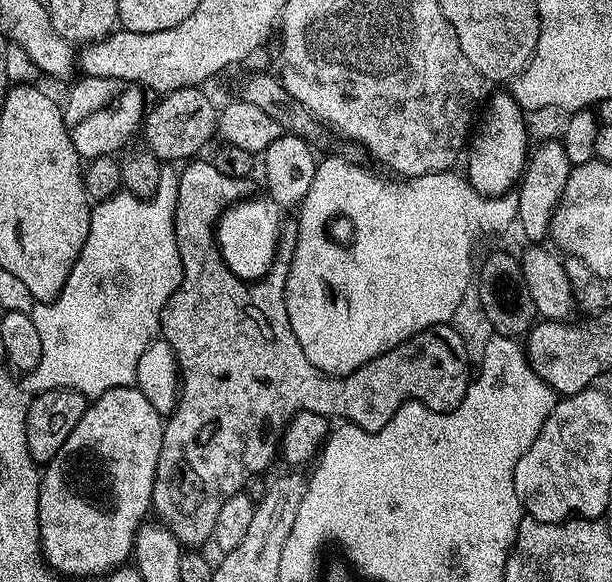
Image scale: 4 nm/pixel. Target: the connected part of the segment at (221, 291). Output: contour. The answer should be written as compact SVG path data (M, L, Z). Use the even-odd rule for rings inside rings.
M190 160L177 178L173 234L177 247L187 247L187 269L183 269L183 275L187 275L187 311L179 311L179 315L191 321L183 329L183 339L189 339L189 343L175 343L173 348L177 353L181 388L177 395L177 406L165 421L151 506L156 520L167 525L183 547L201 547L204 541L208 542L212 538L215 519L219 519L219 507L223 507L231 495L242 492L247 479L264 474L273 457L275 461L274 442L272 445L265 441L265 433L280 434L296 413L311 411L330 419L341 417L337 419L357 425L368 433L377 433L387 427L395 411L399 411L399 407L408 401L417 401L435 413L448 413L456 409L469 390L471 380L471 358L463 339L459 339L449 323L417 333L391 351L363 363L363 367L342 377L319 371L319 367L315 367L311 359L303 355L303 347L299 347L299 339L295 339L295 331L291 331L291 319L287 319L285 284L297 246L296 228L282 228L273 266L264 277L250 282L238 279L217 249L216 228L217 220L230 205L236 205L250 196L250 182L243 177L223 175L212 160L201 160ZM187 333L195 333L195 357L191 355L193 337L185 337Z

